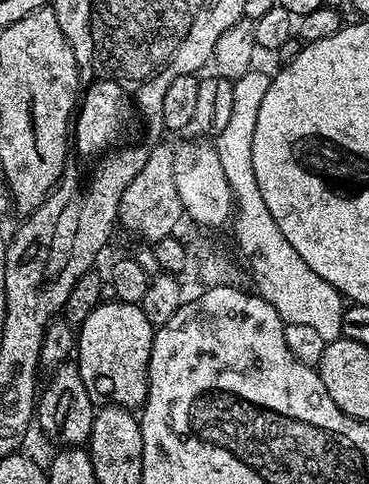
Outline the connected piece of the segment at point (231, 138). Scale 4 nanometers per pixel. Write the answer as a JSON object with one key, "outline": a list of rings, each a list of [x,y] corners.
{"outline":[[[251,68],[241,78],[234,80],[233,114],[225,123],[221,135],[213,139],[217,159],[221,159],[221,167],[225,170],[225,179],[229,179],[229,191],[233,191],[235,212],[235,241],[239,244],[238,256],[247,260],[246,272],[252,281],[254,292],[258,293],[277,315],[281,315],[284,323],[301,323],[312,331],[317,331],[321,339],[335,341],[343,336],[341,319],[345,308],[345,298],[338,293],[281,235],[281,227],[269,212],[265,199],[261,199],[261,187],[257,187],[257,174],[253,172],[253,134],[257,127],[258,112],[261,111],[262,100],[269,89],[272,76],[258,69]]]}

